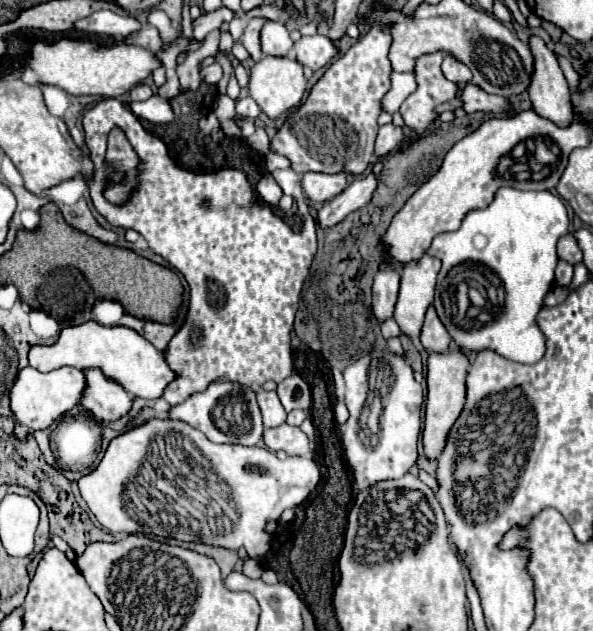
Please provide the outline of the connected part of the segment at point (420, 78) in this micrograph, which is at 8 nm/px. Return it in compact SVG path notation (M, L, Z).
M433 52L417 58L415 80L417 90L401 104L401 116L405 124L423 136L425 130L437 120L435 108L459 94L459 84L449 82L441 72L441 60L445 52Z

